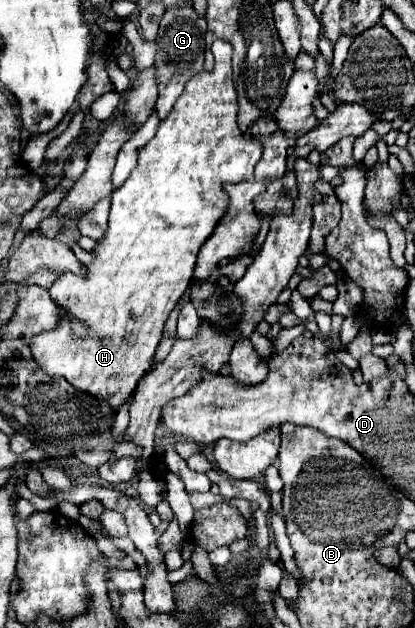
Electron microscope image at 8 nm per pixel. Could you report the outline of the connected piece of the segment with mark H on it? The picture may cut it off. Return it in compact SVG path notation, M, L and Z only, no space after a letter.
M223 40L213 42L215 68L195 76L177 98L169 116L159 124L157 134L139 150L139 164L121 188L113 192L109 228L91 250L93 260L83 264L85 274L63 272L49 288L51 300L61 312L87 326L87 336L77 336L69 328L71 320L61 320L53 330L31 338L33 360L47 376L63 376L79 392L105 400L117 412L137 388L141 376L151 368L155 350L163 336L169 312L191 284L201 244L211 236L227 208L223 184L253 178L253 168L261 158L261 144L247 138L237 124L237 94L231 80L231 46Z

